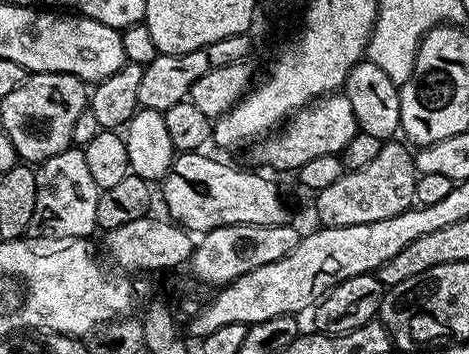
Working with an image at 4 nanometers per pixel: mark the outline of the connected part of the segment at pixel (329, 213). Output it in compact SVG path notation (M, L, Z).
M396 139L383 142L379 155L367 167L345 172L331 186L315 194L318 223L323 228L359 226L402 214L415 202L417 174L413 152L403 142Z

